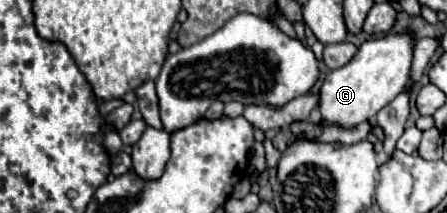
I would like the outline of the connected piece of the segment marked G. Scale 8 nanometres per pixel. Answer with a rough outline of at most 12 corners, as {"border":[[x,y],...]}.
{"border":[[413,31],[367,39],[319,91],[321,123],[353,129],[405,89]]}

